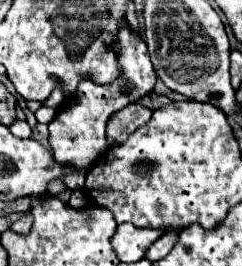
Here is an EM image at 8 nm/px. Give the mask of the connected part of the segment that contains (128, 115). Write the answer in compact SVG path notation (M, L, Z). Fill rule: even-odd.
M130 104L118 112L114 112L106 124L108 146L122 144L134 130L144 126L150 120L152 112L142 104Z

